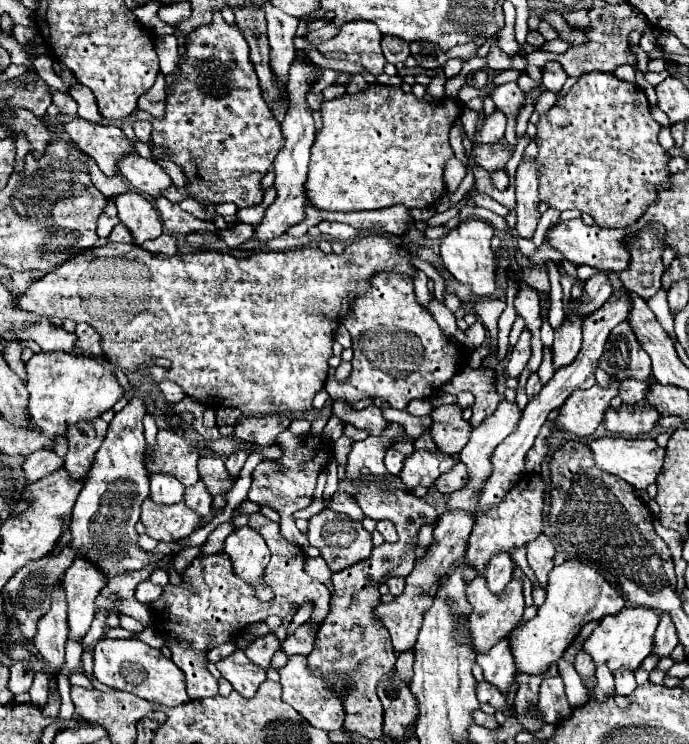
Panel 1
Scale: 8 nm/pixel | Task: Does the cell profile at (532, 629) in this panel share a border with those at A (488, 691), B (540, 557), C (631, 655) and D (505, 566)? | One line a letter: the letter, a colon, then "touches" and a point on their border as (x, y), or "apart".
A: apart
B: touches (548, 576)
C: touches (613, 614)
D: apart

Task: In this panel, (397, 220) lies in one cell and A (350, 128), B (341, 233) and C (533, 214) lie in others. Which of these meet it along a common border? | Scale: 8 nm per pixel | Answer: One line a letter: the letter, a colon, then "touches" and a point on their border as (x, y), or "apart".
A: touches (355, 210)
B: touches (341, 223)
C: apart

